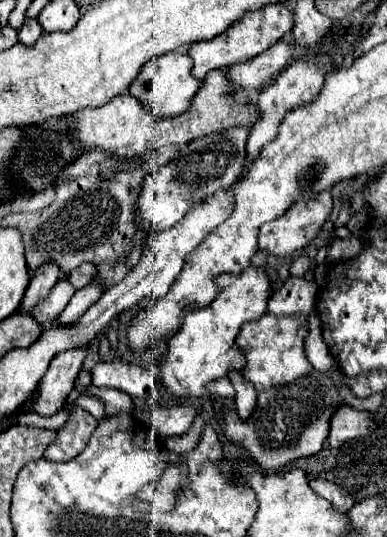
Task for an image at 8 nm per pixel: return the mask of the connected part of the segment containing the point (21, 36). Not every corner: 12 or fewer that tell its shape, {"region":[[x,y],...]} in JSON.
{"region":[[28,18],[18,40],[34,46],[42,34],[40,22]]}

